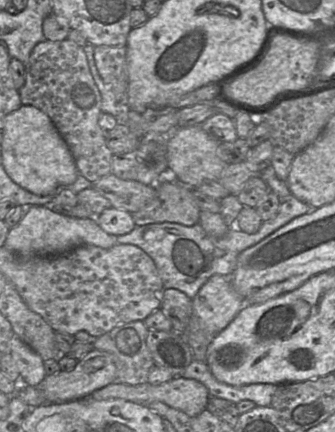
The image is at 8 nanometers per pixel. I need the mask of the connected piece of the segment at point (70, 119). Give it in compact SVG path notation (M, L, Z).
M70 40L38 43L25 63L25 83L18 90L21 105L33 106L44 112L66 142L78 172L90 182L111 174L113 153L106 145L106 139L98 124L101 114L101 94L91 74L83 47Z

